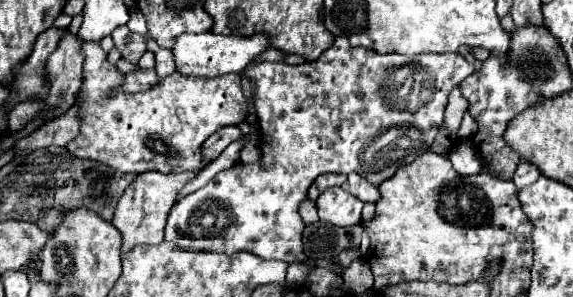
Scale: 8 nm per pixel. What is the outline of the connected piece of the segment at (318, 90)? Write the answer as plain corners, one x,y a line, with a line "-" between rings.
338,36
316,62
304,62
298,66
260,62
246,66
244,74
256,84
254,106
262,135
261,158
254,164
238,162
232,168
218,172
204,188
174,204
166,224
166,240
176,242
184,250
224,254
244,250
264,260
294,264
306,262
302,250
304,222
298,208
306,200
306,192
316,176
358,172
378,186
400,166
408,166
416,156
430,150
436,132
444,124
444,108
452,88
474,74
474,64
460,54
382,56
366,48
354,48
346,36

